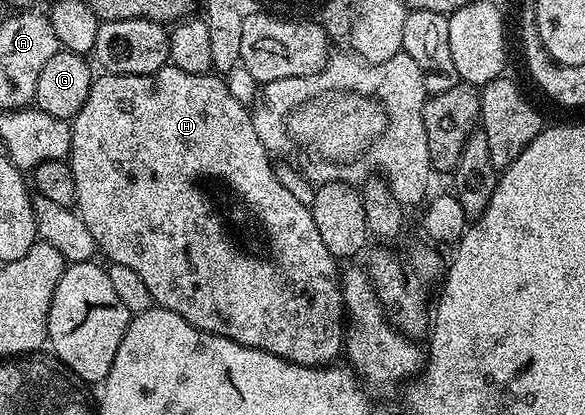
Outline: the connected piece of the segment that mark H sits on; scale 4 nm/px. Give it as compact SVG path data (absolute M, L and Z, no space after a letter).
M168 66L157 70L153 74L129 74L128 76L116 76L114 74L99 74L92 79L91 89L89 90L89 98L85 98L85 106L81 106L81 110L75 115L75 119L70 121L71 126L71 155L69 163L73 170L73 179L77 181L77 198L75 199L75 208L80 218L82 218L89 228L93 238L95 239L95 247L100 253L104 252L108 256L110 263L120 263L121 266L127 266L133 270L145 282L145 287L149 290L152 301L160 308L168 308L177 314L181 314L181 318L185 318L185 322L189 322L194 328L199 328L203 332L212 332L218 336L229 338L233 342L237 342L241 346L249 346L250 348L260 348L269 354L277 354L281 358L285 358L294 364L301 366L309 366L310 368L321 368L330 365L332 362L340 359L341 353L345 348L345 309L343 307L343 289L341 287L341 268L337 263L337 258L333 254L329 254L329 250L325 250L325 242L321 242L321 234L317 230L317 222L313 222L313 214L310 207L306 203L303 204L279 181L279 176L275 173L272 157L269 155L267 147L261 142L261 138L257 138L257 130L253 130L253 122L251 121L251 112L231 93L231 88L226 84L224 77L219 74L189 74L185 70L174 66Z

